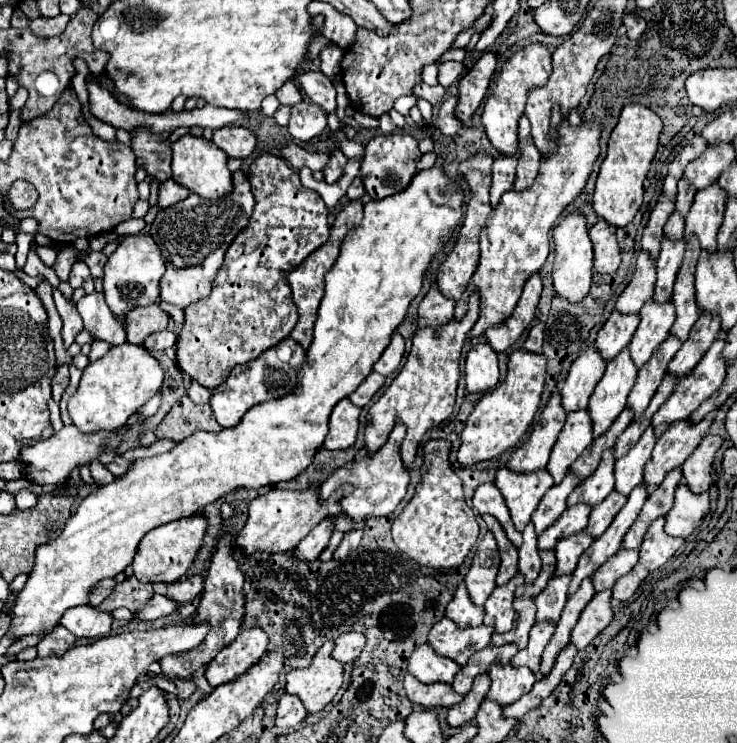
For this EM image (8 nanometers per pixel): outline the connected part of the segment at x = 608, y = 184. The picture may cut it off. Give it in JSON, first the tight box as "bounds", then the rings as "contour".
{"bounds":[593,103,663,227],"contour":[[[637,103],[623,107],[619,123],[609,137],[607,157],[601,163],[601,171],[599,171],[595,193],[593,193],[593,209],[609,225],[625,227],[633,221],[635,213],[639,211],[639,207],[643,203],[643,193],[645,193],[643,181],[645,181],[649,165],[657,153],[661,129],[663,129],[663,123],[651,109],[637,105]]]}

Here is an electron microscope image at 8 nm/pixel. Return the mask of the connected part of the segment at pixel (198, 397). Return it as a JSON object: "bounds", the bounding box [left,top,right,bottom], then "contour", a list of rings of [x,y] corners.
{"bounds":[187,383,211,403],"contour":[[[191,383],[189,385],[189,391],[187,391],[187,395],[189,395],[189,399],[193,401],[193,403],[209,403],[209,397],[211,397],[211,391],[207,389],[207,387],[201,387],[199,383]]]}

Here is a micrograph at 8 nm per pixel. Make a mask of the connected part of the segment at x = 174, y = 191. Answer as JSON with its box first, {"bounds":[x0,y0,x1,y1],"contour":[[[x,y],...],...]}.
{"bounds":[159,179,191,207],"contour":[[[167,179],[161,187],[159,187],[159,207],[171,207],[179,201],[183,201],[191,191],[187,191],[183,185],[179,185],[173,179]]]}

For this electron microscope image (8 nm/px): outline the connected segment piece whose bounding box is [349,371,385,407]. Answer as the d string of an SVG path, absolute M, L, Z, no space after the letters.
M371 371L371 375L357 387L355 393L351 393L349 399L351 399L355 405L363 407L363 405L367 405L367 403L373 399L373 395L383 387L383 383L385 383L385 377L379 375L379 373L375 373L375 371Z

